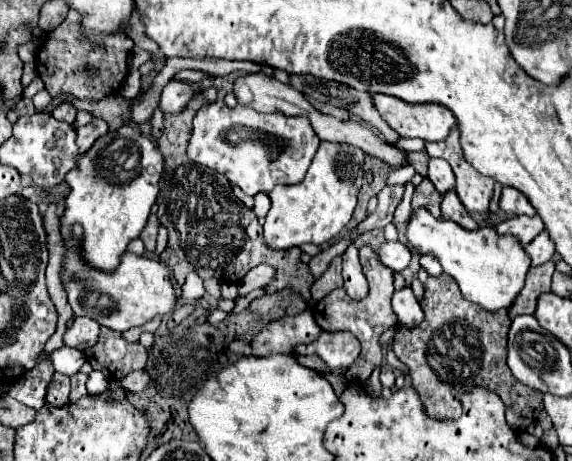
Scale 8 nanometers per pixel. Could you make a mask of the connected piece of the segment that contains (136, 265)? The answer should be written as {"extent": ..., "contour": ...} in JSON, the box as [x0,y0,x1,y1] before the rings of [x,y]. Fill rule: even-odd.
{"extent":[60,241,178,331],"contour":[[[64,241],[64,247],[66,247],[66,255],[62,261],[60,277],[64,281],[64,289],[68,293],[68,301],[76,317],[80,315],[94,317],[100,325],[106,325],[116,331],[128,331],[132,327],[152,321],[156,315],[164,317],[176,311],[178,295],[170,281],[170,271],[162,261],[138,257],[126,251],[120,259],[118,269],[106,275],[106,273],[86,267],[74,243]],[[68,273],[72,273],[70,279],[68,279]]]}

